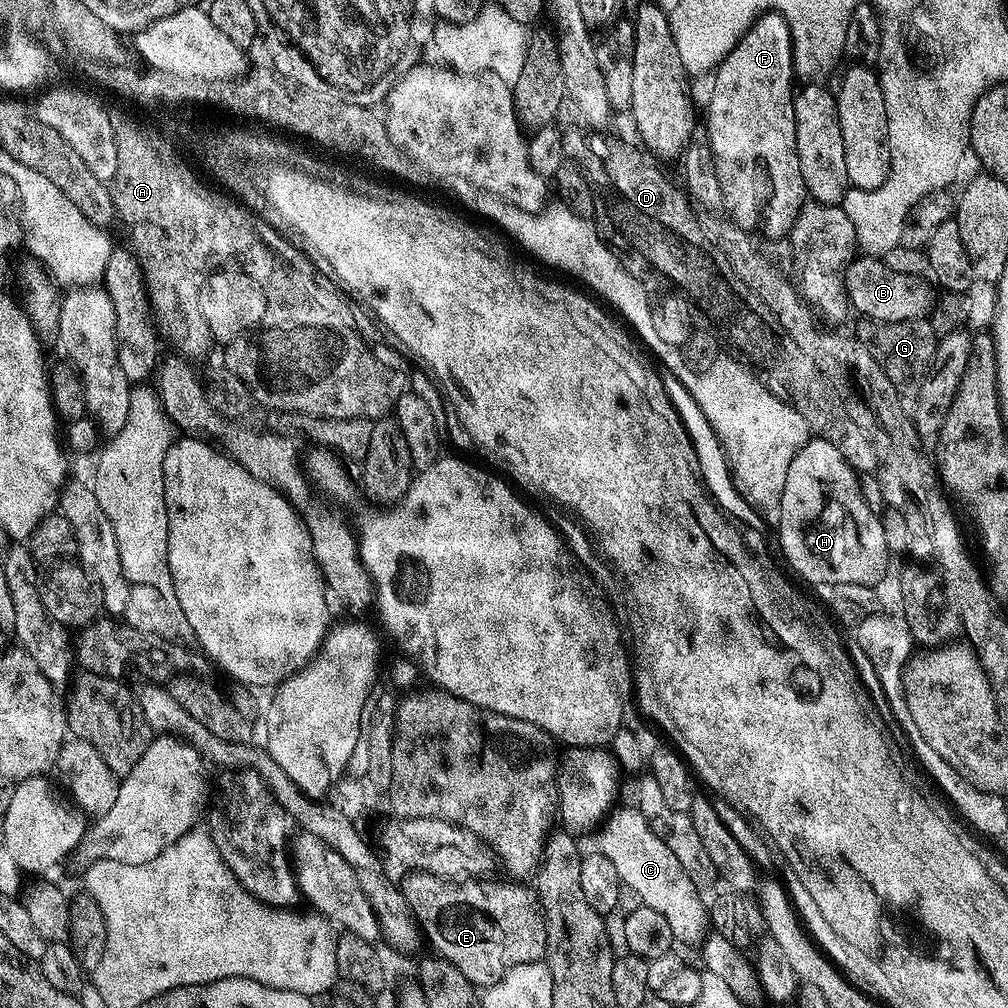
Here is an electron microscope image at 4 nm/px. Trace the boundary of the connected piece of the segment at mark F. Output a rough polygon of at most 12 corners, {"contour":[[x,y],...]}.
{"contour":[[763,12],[714,69],[727,215],[787,237],[806,202],[792,35]]}

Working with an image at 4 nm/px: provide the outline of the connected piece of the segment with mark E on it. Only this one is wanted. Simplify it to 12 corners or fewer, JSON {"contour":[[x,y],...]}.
{"contour":[[415,870],[404,900],[474,985],[544,960],[523,883]]}

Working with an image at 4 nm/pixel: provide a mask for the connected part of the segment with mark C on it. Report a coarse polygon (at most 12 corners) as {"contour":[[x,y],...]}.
{"contour":[[617,807],[598,851],[621,884],[699,945],[709,905],[639,807]]}

